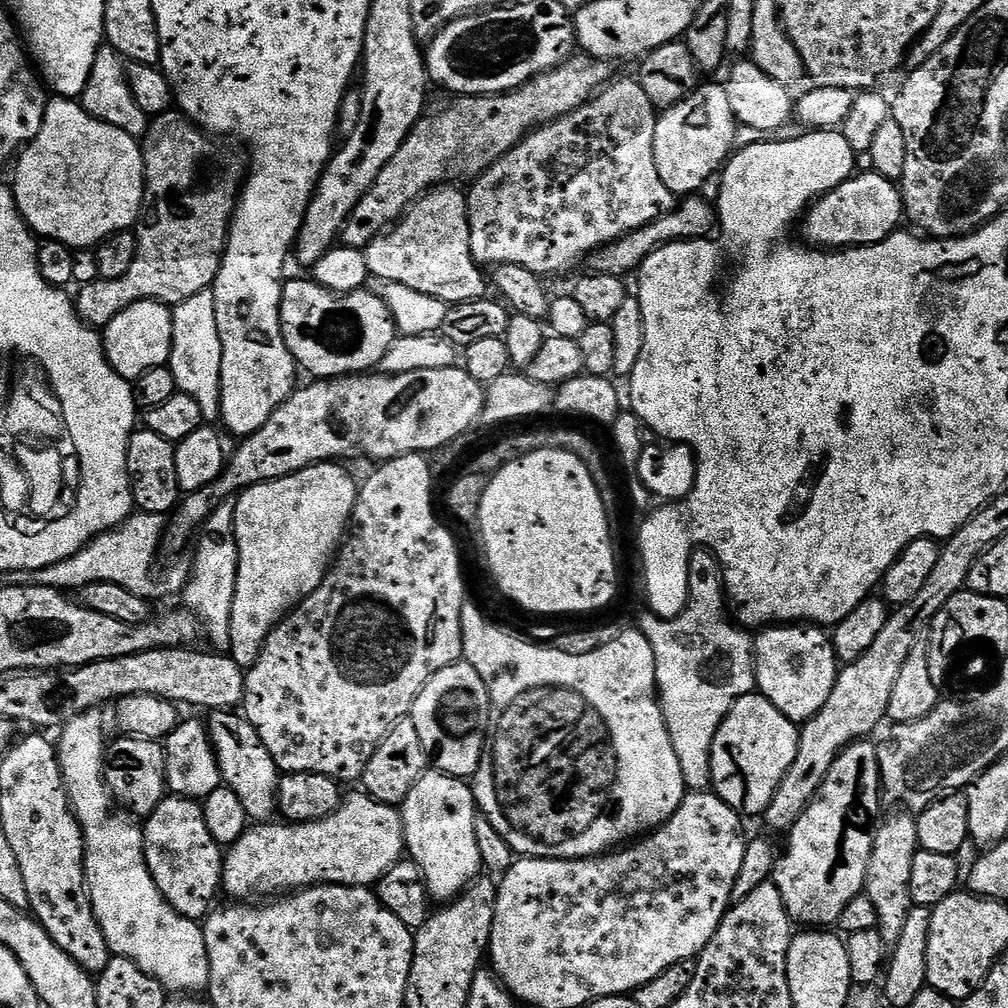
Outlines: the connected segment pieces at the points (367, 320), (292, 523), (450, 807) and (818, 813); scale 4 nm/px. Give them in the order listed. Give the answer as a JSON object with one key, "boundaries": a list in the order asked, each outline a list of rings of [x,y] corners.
{"boundaries":[[[[312,278],[291,280],[280,289],[280,329],[290,354],[303,371],[305,368],[312,375],[309,377],[339,378],[368,374],[380,365],[382,358],[386,358],[386,350],[390,350],[390,346],[398,339],[396,320],[382,298],[378,298],[371,290],[335,292],[323,288]]],[[[325,462],[323,464],[312,464],[309,468],[302,469],[289,476],[283,476],[277,480],[267,480],[261,484],[251,484],[249,488],[243,489],[235,501],[236,506],[236,545],[238,546],[238,574],[236,575],[236,589],[234,590],[234,606],[232,607],[232,617],[230,618],[230,646],[227,651],[234,662],[245,670],[253,668],[258,662],[260,651],[264,649],[264,643],[273,628],[288,615],[292,609],[299,606],[305,598],[323,582],[328,575],[328,569],[334,563],[334,557],[345,539],[352,522],[352,511],[356,509],[356,494],[358,491],[357,481],[352,481],[352,476],[344,468],[339,468],[339,463]]],[[[429,770],[402,805],[406,852],[418,865],[433,901],[451,902],[481,875],[482,865],[476,837],[476,794],[473,785],[459,776]]],[[[868,738],[858,740],[836,759],[815,798],[809,802],[808,809],[804,811],[802,818],[798,818],[791,832],[787,833],[788,849],[785,852],[783,849],[782,855],[777,859],[771,883],[776,885],[778,894],[782,894],[782,902],[788,915],[797,925],[804,924],[800,926],[811,926],[816,930],[835,925],[842,910],[846,910],[846,902],[863,893],[866,870],[870,866],[870,854],[874,846],[874,833],[882,816],[878,747],[872,742]]]]}

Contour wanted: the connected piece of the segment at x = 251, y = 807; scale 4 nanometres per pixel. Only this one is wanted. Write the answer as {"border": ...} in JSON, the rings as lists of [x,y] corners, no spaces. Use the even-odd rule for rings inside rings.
{"border":[[[216,710],[207,717],[208,735],[212,737],[212,747],[220,763],[220,779],[246,806],[249,821],[268,822],[278,812],[278,789],[281,773],[276,767],[270,750],[258,738],[258,730],[243,715],[232,710]]]}

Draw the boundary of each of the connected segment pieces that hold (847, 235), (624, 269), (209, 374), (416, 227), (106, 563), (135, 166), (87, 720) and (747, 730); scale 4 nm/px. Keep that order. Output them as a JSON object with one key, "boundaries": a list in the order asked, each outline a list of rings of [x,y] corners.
{"boundaries":[[[[874,171],[861,172],[809,207],[802,220],[803,239],[821,250],[863,248],[866,244],[881,244],[901,227],[904,219],[904,195],[900,193],[897,181],[882,178]]],[[[689,194],[677,203],[672,211],[664,216],[659,216],[654,222],[642,226],[637,232],[622,237],[615,244],[609,244],[603,250],[597,251],[591,257],[592,272],[601,272],[621,278],[627,277],[627,272],[635,273],[640,263],[654,250],[658,250],[667,244],[676,244],[679,240],[703,240],[709,235],[711,228],[715,229],[718,224],[718,213],[711,203],[703,200],[703,195]]],[[[210,290],[200,291],[173,309],[174,338],[168,367],[174,374],[177,389],[188,393],[200,405],[206,422],[220,417],[221,339],[218,338],[217,314]]],[[[437,186],[424,193],[391,229],[363,249],[369,273],[377,280],[402,282],[418,294],[430,294],[448,305],[483,300],[490,284],[470,246],[468,198],[456,186]]],[[[137,511],[123,524],[95,536],[82,550],[78,550],[78,554],[37,572],[9,572],[6,580],[9,584],[37,584],[61,590],[79,590],[98,582],[110,582],[130,590],[130,594],[140,596],[143,600],[155,602],[160,595],[168,596],[172,592],[171,586],[156,576],[156,551],[160,544],[162,548],[165,536],[164,516]]],[[[49,99],[44,106],[42,130],[38,130],[36,137],[19,153],[15,164],[16,181],[11,181],[10,187],[16,196],[16,208],[20,212],[20,217],[26,221],[37,237],[57,240],[73,250],[88,250],[105,240],[107,236],[112,236],[116,232],[129,231],[133,227],[132,223],[141,219],[144,207],[144,149],[141,141],[137,137],[126,134],[126,130],[118,130],[118,126],[110,126],[106,122],[94,118],[85,110],[83,103],[76,101],[75,104],[72,100]]],[[[103,711],[83,712],[63,725],[58,739],[60,769],[64,775],[64,785],[68,788],[68,798],[72,801],[72,810],[76,821],[84,832],[84,880],[88,884],[88,897],[106,934],[106,942],[113,956],[121,956],[134,961],[143,972],[150,974],[168,994],[200,994],[208,987],[210,978],[210,958],[206,950],[204,929],[199,923],[182,914],[178,914],[166,902],[158,890],[150,870],[146,866],[144,853],[144,830],[141,821],[135,820],[128,810],[114,807],[112,793],[108,790],[106,779],[106,751],[104,752],[104,716]]],[[[765,696],[738,698],[726,714],[712,747],[712,783],[716,795],[745,817],[759,817],[770,806],[794,754],[798,754],[797,725],[783,716]]]]}

